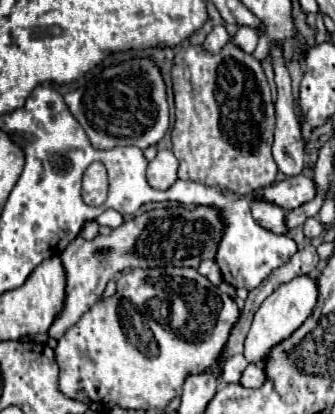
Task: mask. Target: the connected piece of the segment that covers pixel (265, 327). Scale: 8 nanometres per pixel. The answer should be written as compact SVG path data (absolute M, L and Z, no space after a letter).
M303 274L303 276L297 276L293 278L291 282L287 284L281 284L263 304L261 308L255 312L255 318L253 318L253 324L251 324L251 330L245 338L245 358L249 362L259 362L259 360L265 360L265 356L269 354L269 350L279 344L281 340L289 338L309 316L311 316L311 310L317 302L317 296L319 296L319 290L317 290L317 280Z

